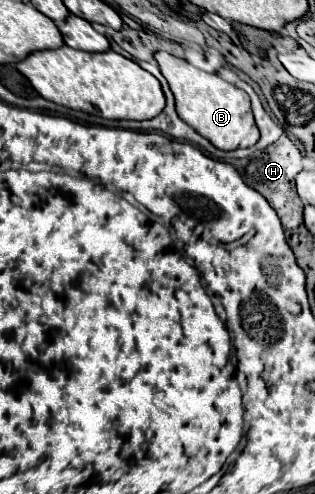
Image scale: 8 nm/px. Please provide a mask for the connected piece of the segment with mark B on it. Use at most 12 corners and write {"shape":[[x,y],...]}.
{"shape":[[168,52],[178,116],[220,150],[258,142],[250,98]]}

